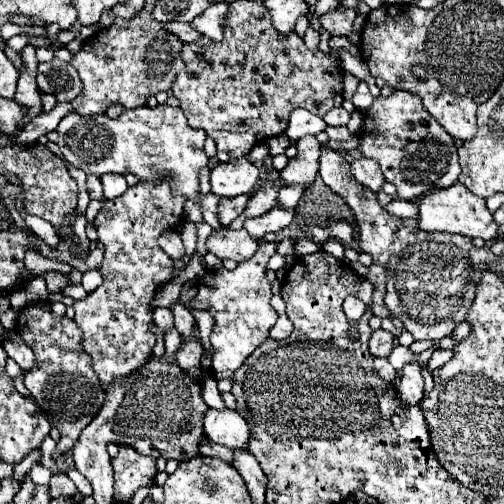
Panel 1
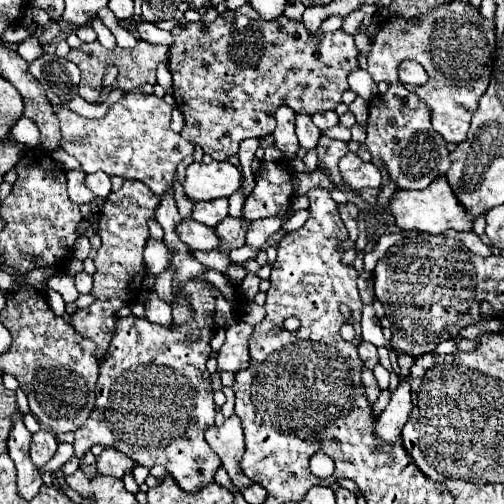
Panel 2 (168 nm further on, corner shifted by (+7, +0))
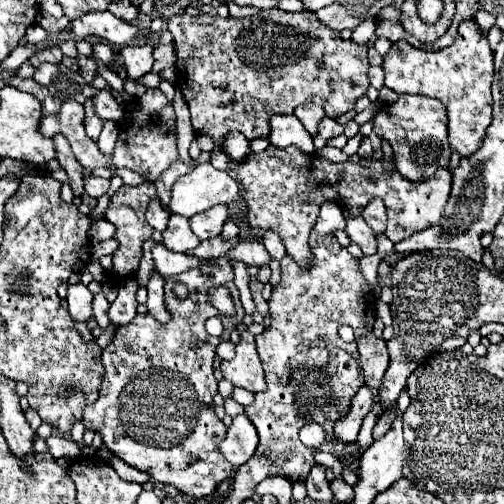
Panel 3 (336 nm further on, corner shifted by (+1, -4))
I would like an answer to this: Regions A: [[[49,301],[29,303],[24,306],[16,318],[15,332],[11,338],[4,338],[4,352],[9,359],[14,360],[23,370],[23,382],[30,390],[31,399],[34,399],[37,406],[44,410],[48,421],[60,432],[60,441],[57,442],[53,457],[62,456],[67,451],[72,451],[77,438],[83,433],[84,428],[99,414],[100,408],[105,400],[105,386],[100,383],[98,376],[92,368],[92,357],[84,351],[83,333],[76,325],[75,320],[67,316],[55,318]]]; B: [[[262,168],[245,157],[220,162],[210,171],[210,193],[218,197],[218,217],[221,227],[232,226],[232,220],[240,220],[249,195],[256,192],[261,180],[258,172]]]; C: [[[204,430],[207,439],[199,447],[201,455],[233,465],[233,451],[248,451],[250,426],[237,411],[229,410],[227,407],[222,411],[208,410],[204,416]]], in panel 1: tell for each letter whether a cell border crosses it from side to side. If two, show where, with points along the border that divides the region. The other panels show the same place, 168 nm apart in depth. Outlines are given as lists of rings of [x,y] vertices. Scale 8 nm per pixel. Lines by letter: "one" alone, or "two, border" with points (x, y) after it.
A: two, border (14, 332), (33, 351), (35, 362), (31, 367), (23, 370)
B: two, border (248, 195), (239, 194), (231, 198), (223, 196), (219, 199)
C: two, border (207, 439), (230, 447), (233, 450)

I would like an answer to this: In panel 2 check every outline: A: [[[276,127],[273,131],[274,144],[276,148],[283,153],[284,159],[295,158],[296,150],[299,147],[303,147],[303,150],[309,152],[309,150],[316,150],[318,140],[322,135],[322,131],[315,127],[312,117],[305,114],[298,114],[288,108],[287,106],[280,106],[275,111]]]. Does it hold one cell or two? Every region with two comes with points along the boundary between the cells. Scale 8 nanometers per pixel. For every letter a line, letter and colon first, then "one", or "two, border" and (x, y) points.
A: two, border (297, 113), (295, 138), (298, 147)

